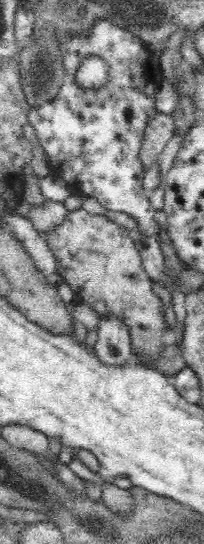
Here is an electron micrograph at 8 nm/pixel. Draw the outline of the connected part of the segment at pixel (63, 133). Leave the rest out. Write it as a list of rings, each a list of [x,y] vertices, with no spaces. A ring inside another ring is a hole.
[[[96,22],[89,30],[76,32],[71,38],[62,34],[59,37],[59,50],[64,62],[62,86],[52,101],[42,102],[37,108],[31,107],[28,114],[38,142],[48,155],[50,174],[64,179],[72,194],[96,198],[107,210],[128,213],[136,219],[138,228],[144,235],[157,236],[162,226],[154,219],[156,210],[144,191],[145,171],[138,158],[144,129],[157,113],[155,95],[158,83],[154,83],[152,77],[150,53],[138,36],[108,22]],[[90,55],[98,56],[108,64],[108,77],[100,89],[84,89],[75,82],[78,66]]]

